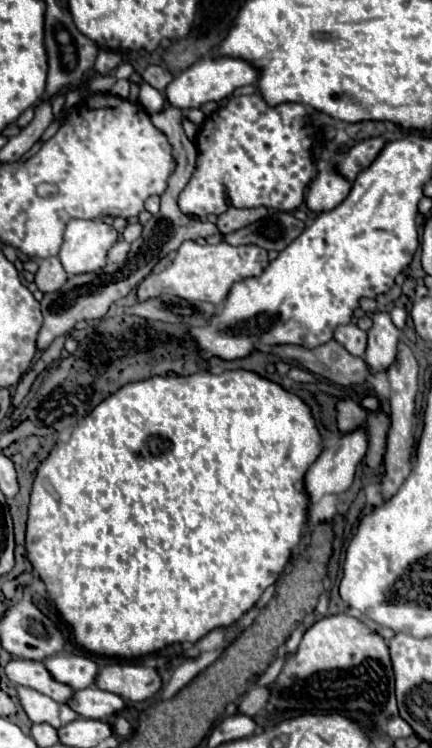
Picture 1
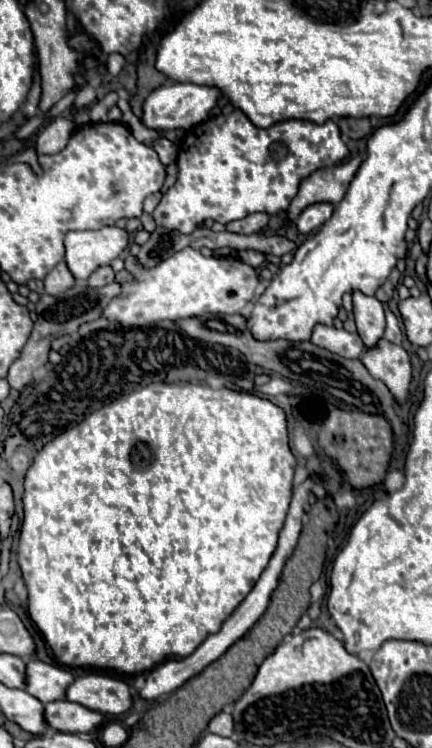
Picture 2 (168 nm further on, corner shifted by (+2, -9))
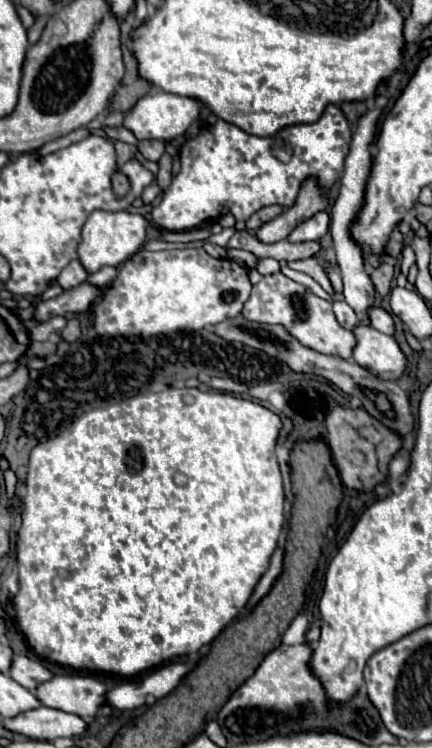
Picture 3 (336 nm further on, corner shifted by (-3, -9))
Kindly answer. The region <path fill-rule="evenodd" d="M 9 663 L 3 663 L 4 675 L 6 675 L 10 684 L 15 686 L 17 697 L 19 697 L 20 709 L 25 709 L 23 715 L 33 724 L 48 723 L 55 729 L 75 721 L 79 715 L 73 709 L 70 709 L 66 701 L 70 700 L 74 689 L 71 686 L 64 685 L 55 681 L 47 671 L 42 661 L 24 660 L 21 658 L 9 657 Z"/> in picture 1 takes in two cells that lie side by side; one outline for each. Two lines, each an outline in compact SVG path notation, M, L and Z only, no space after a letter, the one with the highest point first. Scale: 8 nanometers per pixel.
M9 657L9 663L3 663L4 675L13 686L24 685L31 687L43 695L47 695L59 704L66 704L70 700L74 689L55 681L47 671L42 661L24 660Z
M24 685L15 686L19 697L20 709L25 709L23 715L33 724L48 723L55 729L75 721L79 715L67 704L59 704L51 697Z

